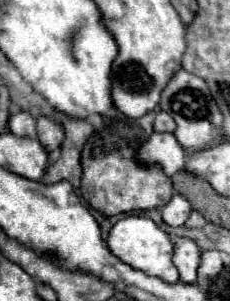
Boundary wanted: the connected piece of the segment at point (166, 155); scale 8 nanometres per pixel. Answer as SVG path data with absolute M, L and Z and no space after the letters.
M153 133L141 147L139 161L159 163L167 175L175 175L185 167L185 149L173 133Z

